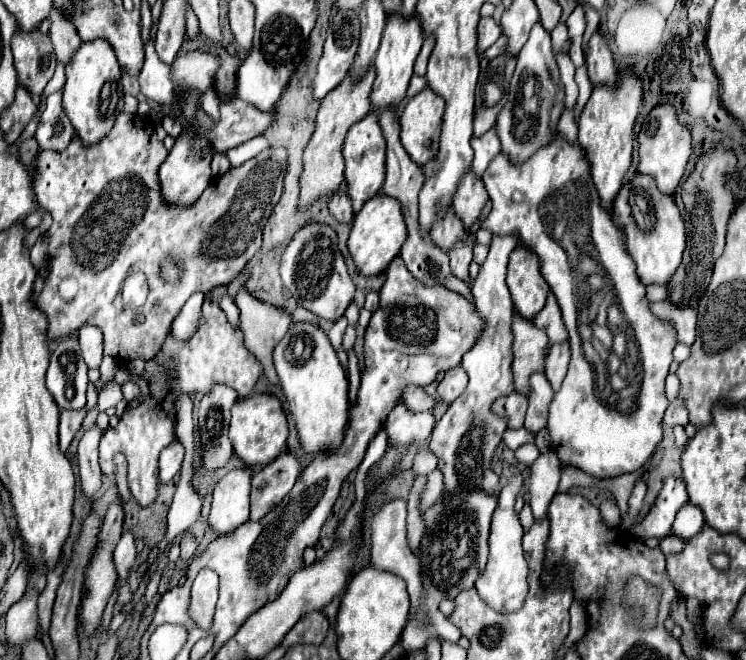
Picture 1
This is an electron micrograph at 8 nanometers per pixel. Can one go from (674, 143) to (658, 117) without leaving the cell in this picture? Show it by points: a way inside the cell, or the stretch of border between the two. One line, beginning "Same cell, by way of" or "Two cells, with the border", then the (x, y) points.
Same cell, by way of (666, 127)

